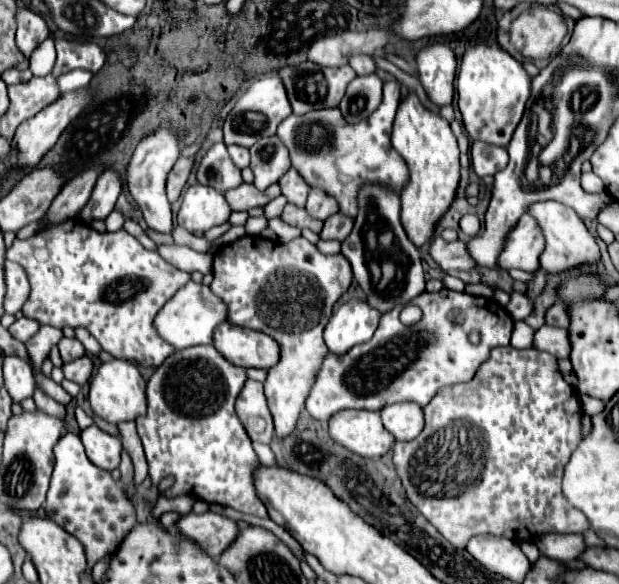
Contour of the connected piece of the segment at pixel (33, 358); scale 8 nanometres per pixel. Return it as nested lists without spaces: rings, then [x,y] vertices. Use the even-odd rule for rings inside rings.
[[[40,325],[38,333],[26,341],[26,351],[34,373],[42,373],[42,363],[48,359],[50,349],[62,339],[62,331],[52,325]]]

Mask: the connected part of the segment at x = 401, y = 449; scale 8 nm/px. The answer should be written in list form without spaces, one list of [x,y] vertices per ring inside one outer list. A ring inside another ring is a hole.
[[[498,347],[492,351],[490,359],[480,365],[480,371],[476,371],[474,379],[468,383],[460,383],[456,387],[444,387],[444,391],[436,393],[434,399],[424,407],[424,419],[426,427],[424,431],[408,443],[394,443],[392,447],[392,461],[394,469],[404,485],[406,497],[410,503],[454,545],[454,547],[464,547],[472,535],[500,535],[508,537],[512,541],[530,541],[542,533],[582,533],[586,531],[588,519],[584,519],[582,511],[576,511],[574,507],[566,507],[566,499],[562,495],[562,471],[564,465],[568,463],[572,451],[578,447],[582,441],[582,407],[578,401],[576,391],[562,379],[556,359],[552,355],[544,355],[544,351],[532,351],[532,349],[514,349],[514,347]],[[460,429],[470,429],[470,437],[460,435]]]

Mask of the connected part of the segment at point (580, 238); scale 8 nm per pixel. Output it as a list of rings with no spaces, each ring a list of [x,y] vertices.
[[[540,201],[528,207],[528,215],[532,215],[546,239],[546,247],[540,255],[540,265],[552,273],[564,271],[568,267],[574,265],[582,265],[582,263],[596,263],[600,257],[598,245],[594,241],[594,237],[588,233],[584,221],[576,215],[576,211],[572,211],[570,207],[566,207],[564,203],[558,201]]]

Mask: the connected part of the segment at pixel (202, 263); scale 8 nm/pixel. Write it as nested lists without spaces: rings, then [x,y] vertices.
[[[162,243],[156,249],[168,263],[172,263],[174,267],[180,267],[182,271],[200,271],[200,273],[210,273],[212,271],[212,255],[210,253],[198,253],[190,247],[184,245],[176,245],[176,243]]]

